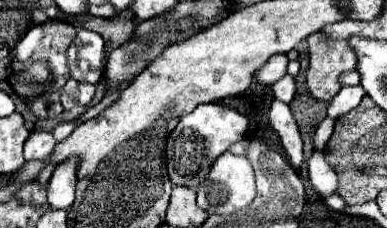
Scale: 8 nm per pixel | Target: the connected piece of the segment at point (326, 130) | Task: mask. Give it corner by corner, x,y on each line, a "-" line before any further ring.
325,118
325,120
317,126
317,130
315,130
315,138
313,138
317,150
323,150
323,148
325,148
327,140
329,140
331,134
333,134
333,124
335,124
333,118

